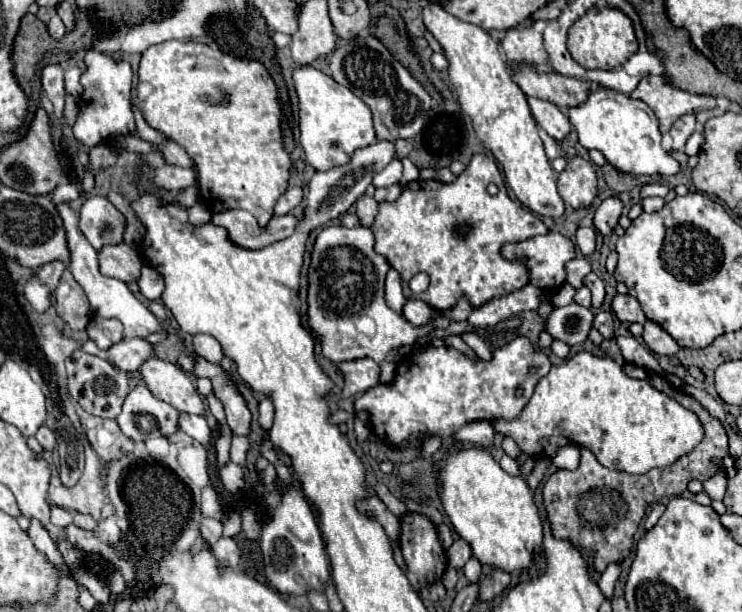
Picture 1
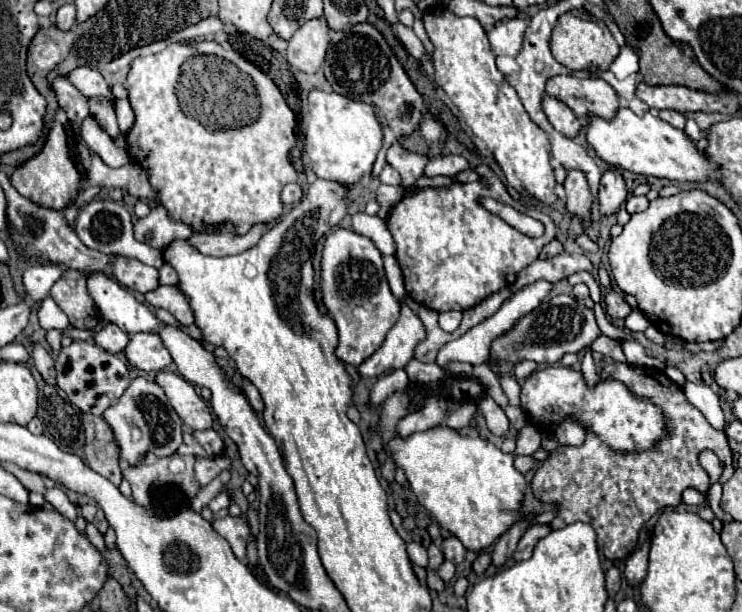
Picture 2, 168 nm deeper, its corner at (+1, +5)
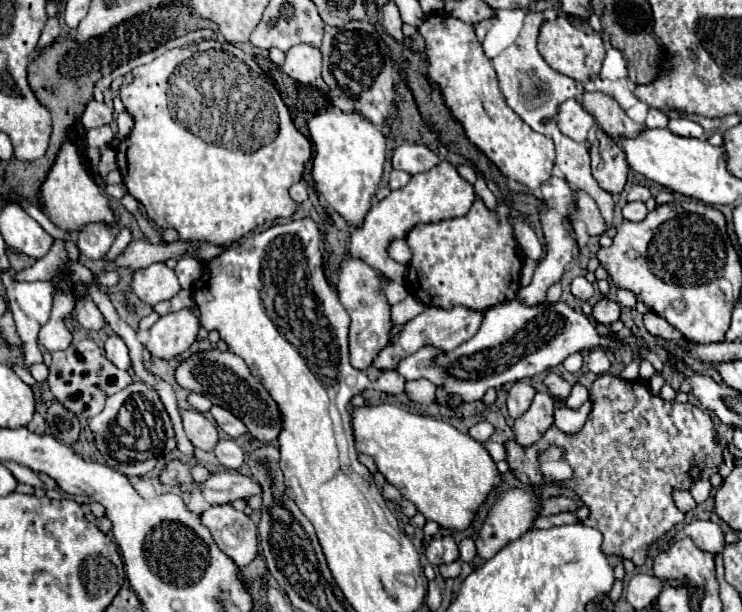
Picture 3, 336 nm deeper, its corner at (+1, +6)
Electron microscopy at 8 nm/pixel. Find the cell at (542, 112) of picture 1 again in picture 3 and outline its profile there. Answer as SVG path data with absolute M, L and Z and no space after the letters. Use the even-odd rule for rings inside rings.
M564 102L558 112L558 128L576 142L586 142L588 130L594 126L594 116L582 108L580 102Z

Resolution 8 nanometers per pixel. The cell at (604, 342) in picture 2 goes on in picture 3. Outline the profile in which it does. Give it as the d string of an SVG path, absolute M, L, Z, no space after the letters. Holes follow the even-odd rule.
M594 348L588 358L590 358L590 360L588 360L590 372L594 372L594 374L604 374L604 372L610 370L610 360L608 360L608 356L606 356L606 352L604 352L602 348Z

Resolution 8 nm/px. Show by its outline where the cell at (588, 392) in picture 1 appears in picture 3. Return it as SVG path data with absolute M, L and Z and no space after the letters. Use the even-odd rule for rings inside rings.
M548 374L544 382L546 382L546 386L550 388L550 392L552 392L554 396L558 396L558 398L568 398L570 392L572 392L572 386L570 386L566 380L562 380L560 376L556 376L556 374Z

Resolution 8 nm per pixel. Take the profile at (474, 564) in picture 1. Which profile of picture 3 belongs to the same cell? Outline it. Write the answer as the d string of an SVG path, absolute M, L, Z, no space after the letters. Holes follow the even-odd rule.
M464 538L458 544L458 550L460 550L460 560L462 562L472 562L476 558L476 546L474 546L472 538Z

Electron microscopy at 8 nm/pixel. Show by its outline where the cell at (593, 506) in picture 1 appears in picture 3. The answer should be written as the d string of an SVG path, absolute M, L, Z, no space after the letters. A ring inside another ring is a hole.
M602 374L594 382L590 398L594 400L594 408L588 414L586 424L576 434L566 434L556 426L550 426L550 430L546 430L536 444L524 450L516 440L506 440L506 460L510 464L510 472L522 484L540 484L542 478L538 472L538 452L546 450L552 444L562 446L566 450L566 460L574 468L574 478L570 478L564 486L572 488L578 494L578 498L590 508L590 518L586 520L586 524L602 532L602 552L606 556L624 556L632 560L636 566L642 566L648 554L648 546L658 542L672 526L684 520L684 514L674 506L672 490L690 490L692 478L688 472L692 468L700 468L702 478L710 478L712 474L716 474L722 462L724 448L714 432L710 416L704 410L692 404L678 404L674 400L664 402L660 400L660 396L652 396L650 388L642 380L624 382L612 374Z

